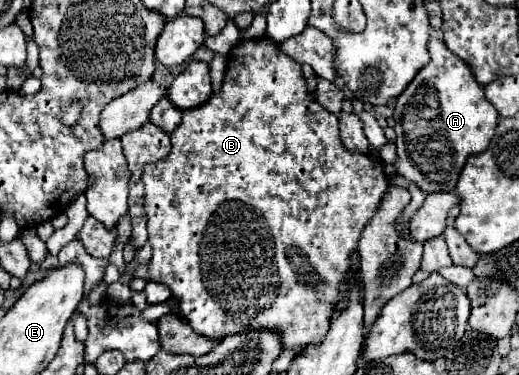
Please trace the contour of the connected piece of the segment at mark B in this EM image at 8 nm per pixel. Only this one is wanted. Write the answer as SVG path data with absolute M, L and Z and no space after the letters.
M266 37L240 41L232 47L226 57L226 73L220 93L212 95L200 107L184 111L182 123L174 129L170 139L172 149L168 157L146 165L142 173L144 207L148 215L148 243L154 251L150 259L150 281L164 283L170 289L172 297L178 301L180 315L198 335L224 339L230 335L240 335L244 331L272 331L278 335L282 349L290 349L294 353L302 353L308 345L320 345L328 333L332 311L340 301L340 283L350 273L350 261L358 249L360 233L374 217L380 201L390 187L382 159L344 147L338 135L336 115L326 111L314 97L306 93L300 63L290 61L290 57L286 57L278 49L278 45Z

